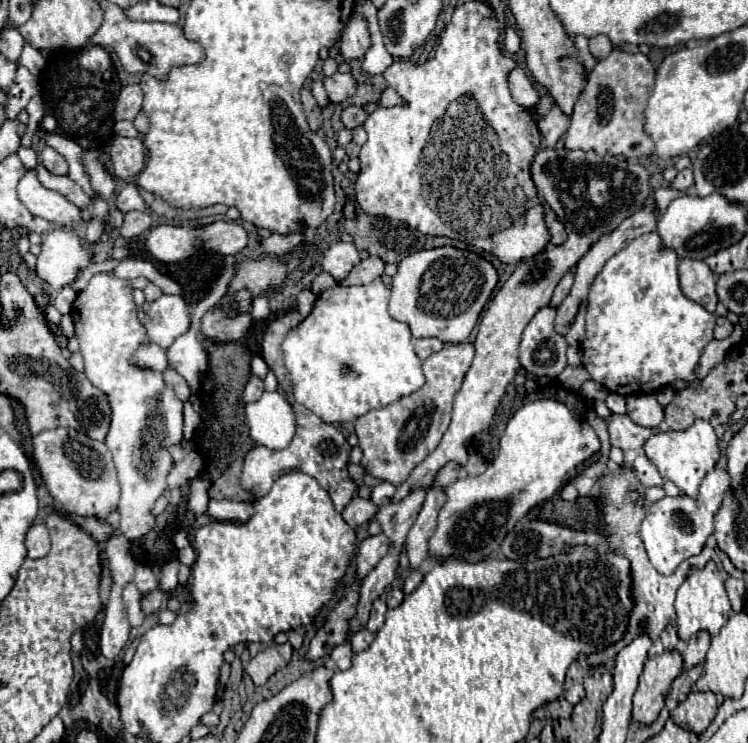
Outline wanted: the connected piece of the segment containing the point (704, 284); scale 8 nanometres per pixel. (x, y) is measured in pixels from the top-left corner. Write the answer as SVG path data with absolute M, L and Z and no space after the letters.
M682 259L678 263L678 277L680 277L680 289L684 297L690 301L702 305L706 311L716 311L716 277L712 269L700 261L700 259Z

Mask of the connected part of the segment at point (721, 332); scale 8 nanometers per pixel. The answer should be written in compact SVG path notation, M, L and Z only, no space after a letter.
M726 317L716 319L716 329L714 329L714 339L726 339L732 333L732 323Z

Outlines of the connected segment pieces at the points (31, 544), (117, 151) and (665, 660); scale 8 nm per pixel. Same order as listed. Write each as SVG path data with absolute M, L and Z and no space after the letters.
M36 523L28 529L26 549L28 549L28 557L32 557L32 559L48 555L48 551L50 551L50 533L48 533L44 523Z
M114 137L110 143L110 155L114 161L114 173L120 179L136 177L146 163L146 147L140 139Z
M664 651L646 661L640 675L640 685L634 693L632 721L638 725L652 725L658 719L672 681L682 673L682 657L678 651Z

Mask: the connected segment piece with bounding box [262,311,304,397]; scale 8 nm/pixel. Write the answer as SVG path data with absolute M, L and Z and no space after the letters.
M288 311L280 317L274 319L274 323L268 325L266 333L264 333L264 341L262 341L262 357L268 363L268 367L274 371L274 375L278 377L280 389L290 397L292 395L292 383L290 383L290 375L288 369L284 367L284 353L282 353L282 341L286 339L288 331L298 327L300 321L304 317L298 311Z

